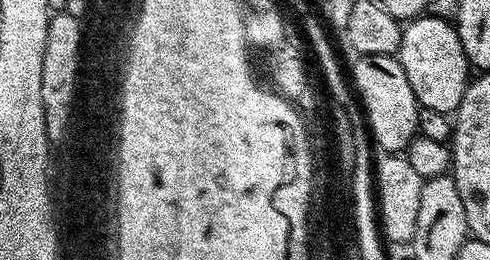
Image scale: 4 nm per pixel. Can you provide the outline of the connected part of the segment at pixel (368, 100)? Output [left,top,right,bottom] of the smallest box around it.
[349,55,421,155]

